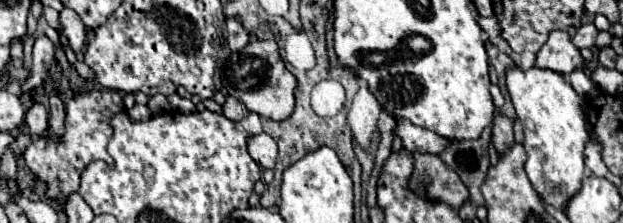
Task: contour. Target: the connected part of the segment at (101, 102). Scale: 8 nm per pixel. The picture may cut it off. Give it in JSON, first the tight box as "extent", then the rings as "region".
{"extent":[24,89,124,205],"region":[[[90,89],[80,95],[74,95],[66,103],[64,135],[62,137],[40,137],[24,151],[24,161],[30,167],[30,171],[40,181],[44,181],[48,199],[54,199],[60,205],[64,205],[70,193],[78,193],[80,177],[86,165],[94,161],[106,161],[110,165],[110,155],[106,153],[106,145],[114,133],[110,129],[110,117],[122,111],[124,111],[124,97],[118,91],[98,89],[98,93],[94,93],[94,89]]]}

